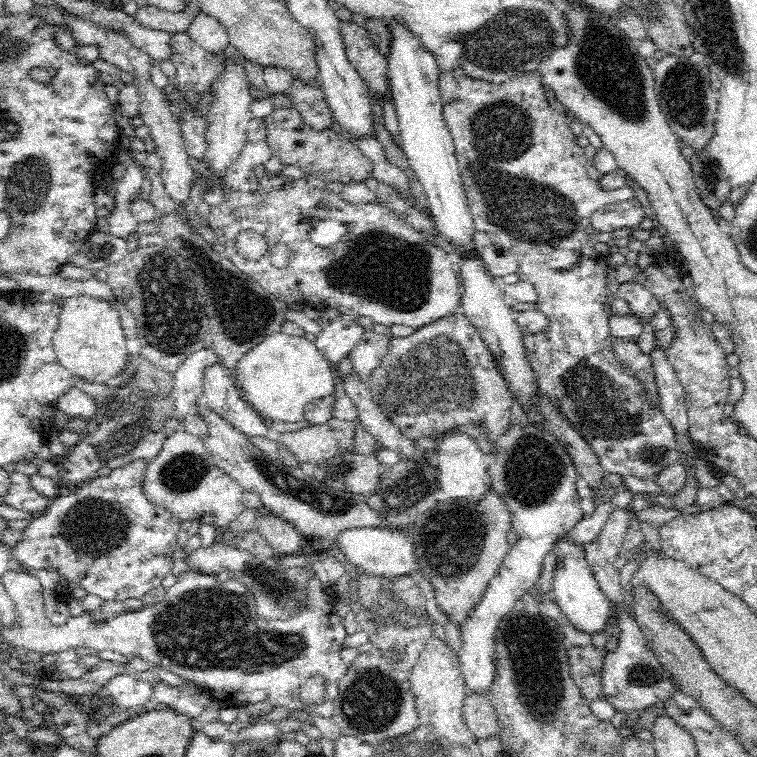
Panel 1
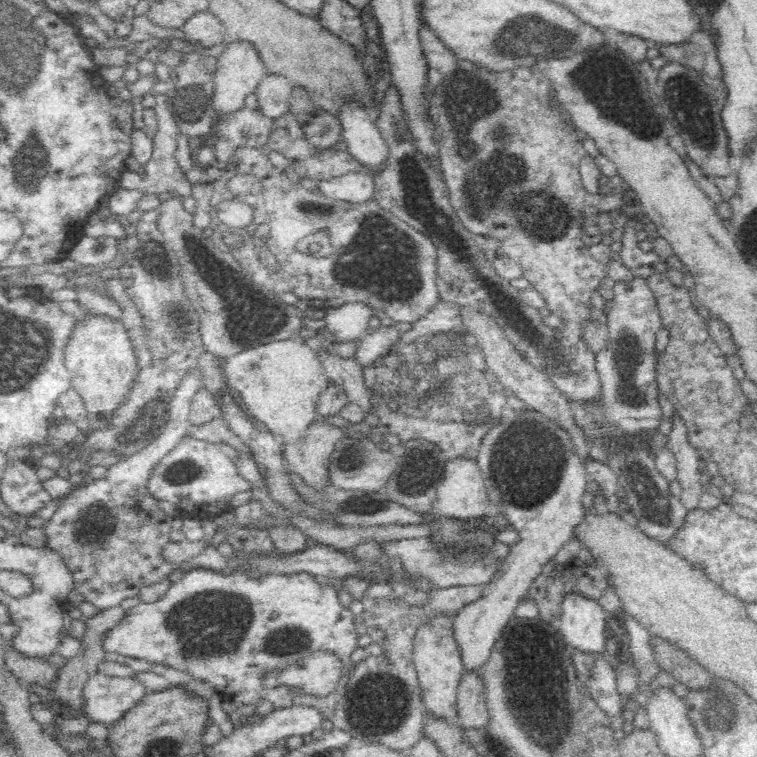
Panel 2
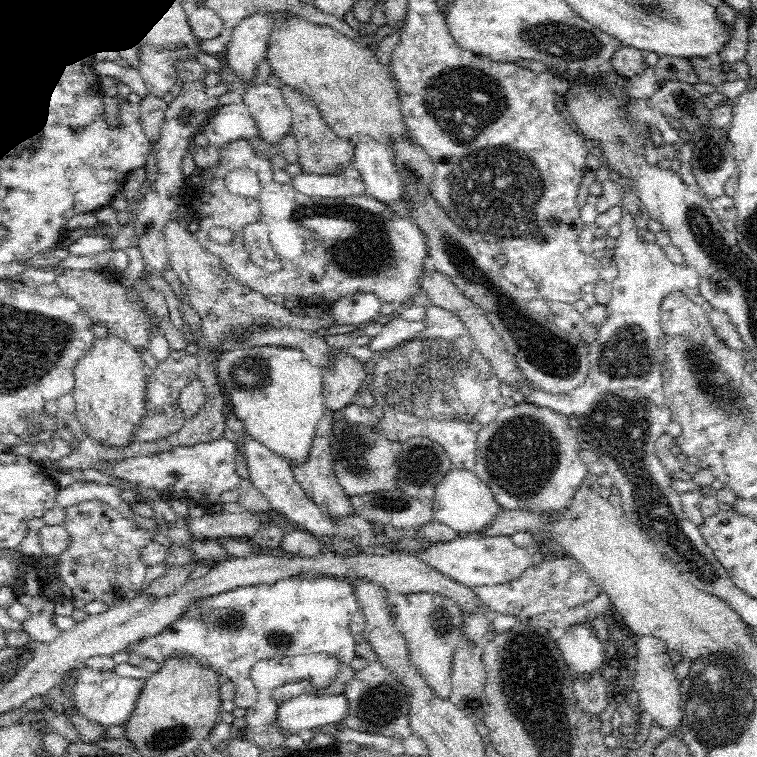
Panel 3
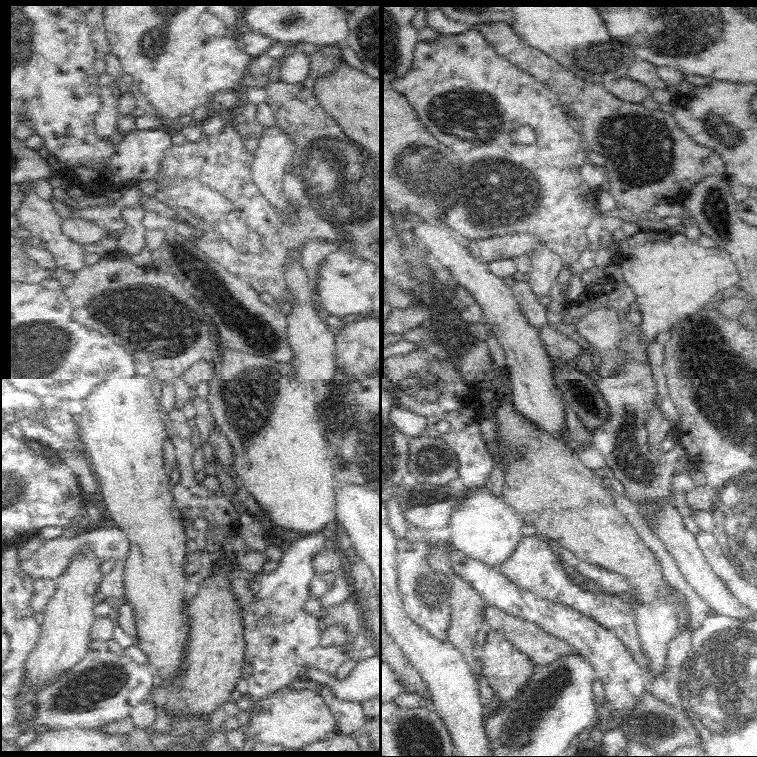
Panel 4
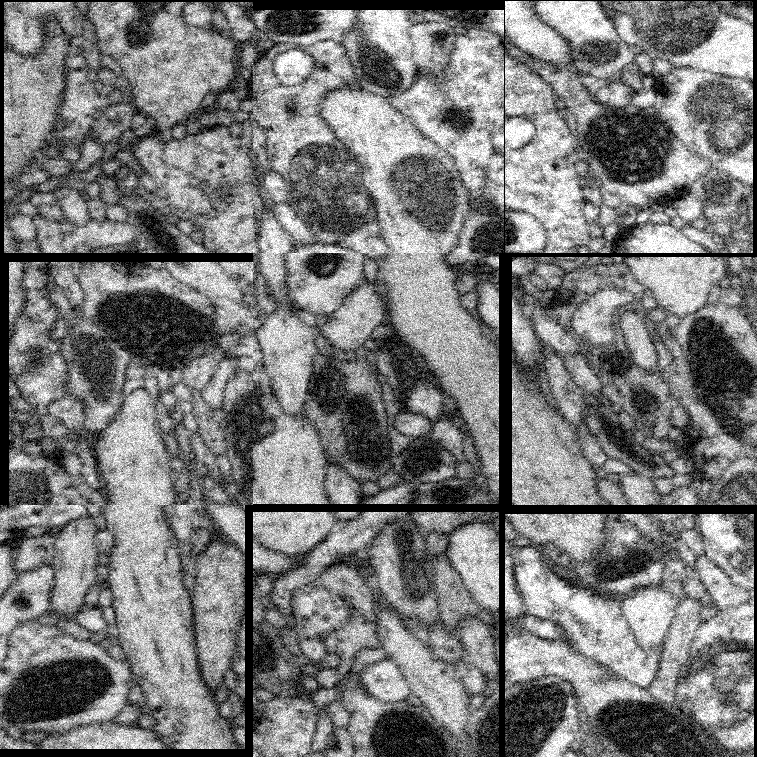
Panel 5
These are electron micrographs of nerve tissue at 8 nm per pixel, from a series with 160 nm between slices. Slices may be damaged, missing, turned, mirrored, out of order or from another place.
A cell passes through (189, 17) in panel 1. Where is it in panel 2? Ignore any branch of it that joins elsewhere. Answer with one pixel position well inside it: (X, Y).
(173, 13)

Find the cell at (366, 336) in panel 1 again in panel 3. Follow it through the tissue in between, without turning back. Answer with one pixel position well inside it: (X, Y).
(398, 331)

